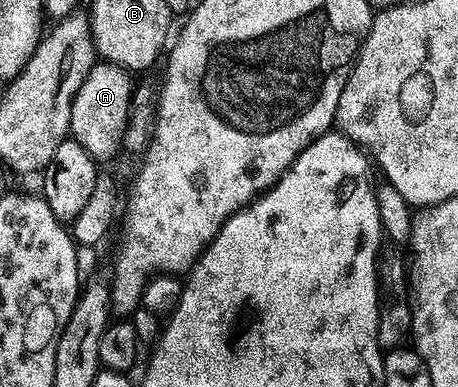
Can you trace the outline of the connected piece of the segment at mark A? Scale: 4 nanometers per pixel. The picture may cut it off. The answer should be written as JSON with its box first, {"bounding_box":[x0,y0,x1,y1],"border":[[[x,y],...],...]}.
{"bounding_box":[70,61,132,161],"border":[[[105,61],[95,62],[93,69],[84,77],[84,85],[76,93],[72,101],[72,117],[70,118],[70,135],[85,149],[96,161],[110,159],[124,147],[126,138],[126,122],[130,120],[130,109],[132,106],[132,86],[130,87],[131,72],[124,67],[117,67],[115,63]]]}

